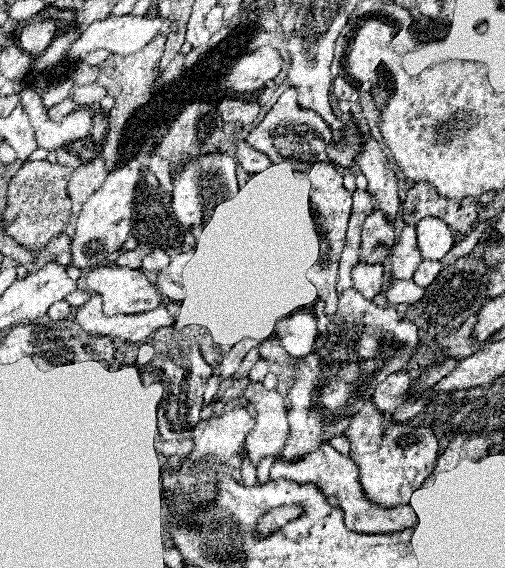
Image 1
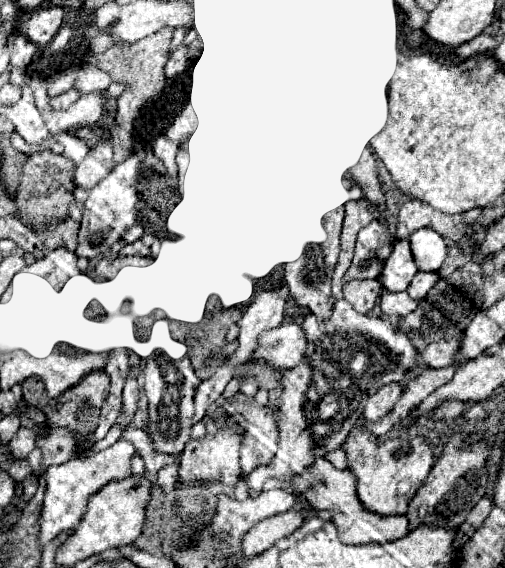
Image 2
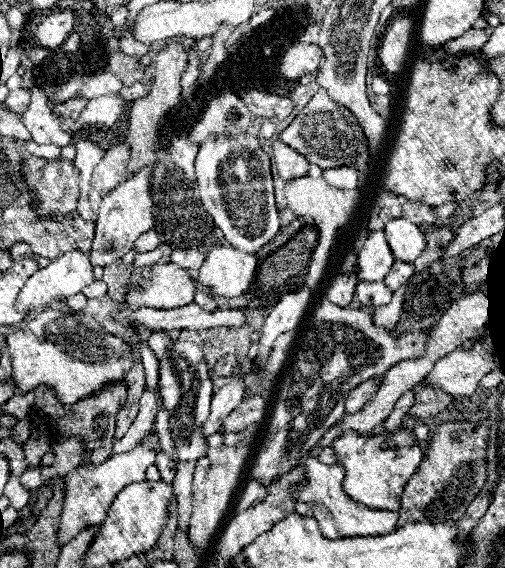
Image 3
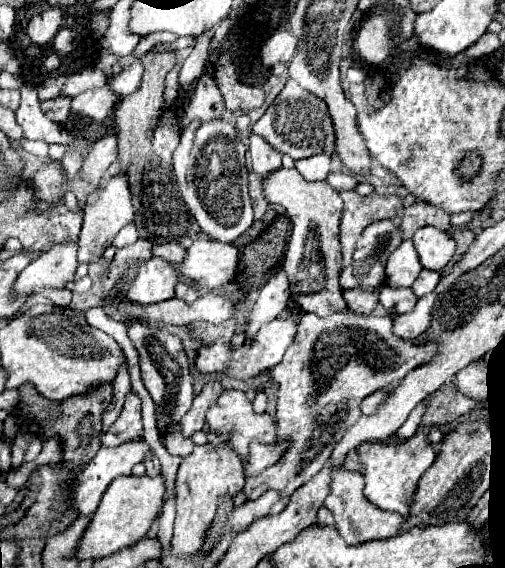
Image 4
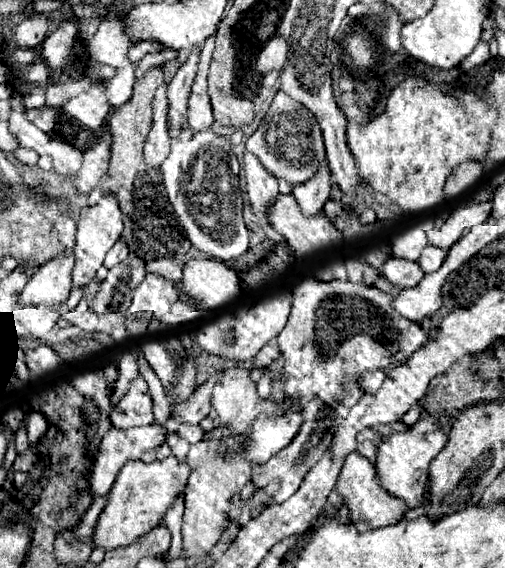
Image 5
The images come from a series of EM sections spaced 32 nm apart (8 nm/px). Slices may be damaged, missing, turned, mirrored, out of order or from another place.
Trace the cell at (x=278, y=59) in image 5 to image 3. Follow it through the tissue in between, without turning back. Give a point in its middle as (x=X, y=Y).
(x=303, y=58)

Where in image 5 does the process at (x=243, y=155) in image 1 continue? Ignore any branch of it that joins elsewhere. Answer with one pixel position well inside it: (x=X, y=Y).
(x=262, y=187)

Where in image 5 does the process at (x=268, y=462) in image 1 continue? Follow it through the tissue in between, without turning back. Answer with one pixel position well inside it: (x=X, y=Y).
(x=334, y=331)

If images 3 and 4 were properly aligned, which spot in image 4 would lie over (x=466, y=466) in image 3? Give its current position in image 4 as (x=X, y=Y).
(x=474, y=469)

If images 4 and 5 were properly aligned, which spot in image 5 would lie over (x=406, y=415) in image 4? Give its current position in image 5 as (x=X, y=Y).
(x=413, y=398)

